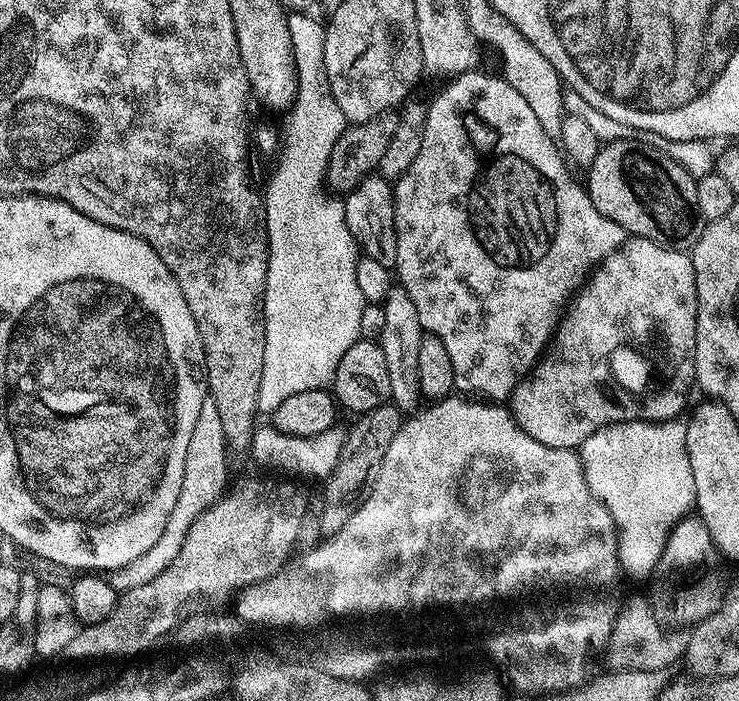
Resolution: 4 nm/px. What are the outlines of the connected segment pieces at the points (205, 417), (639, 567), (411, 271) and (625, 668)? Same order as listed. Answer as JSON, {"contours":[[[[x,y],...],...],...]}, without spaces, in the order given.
{"contours":[[[[205,398],[202,402],[202,410],[198,414],[198,422],[194,422],[194,434],[190,437],[190,446],[186,450],[186,470],[182,474],[182,490],[178,490],[178,502],[174,502],[174,510],[170,510],[166,530],[162,530],[158,542],[154,542],[154,546],[150,546],[150,550],[142,554],[142,558],[134,558],[134,562],[111,573],[110,579],[117,593],[130,590],[134,586],[142,586],[150,582],[150,578],[158,578],[158,574],[166,570],[168,563],[178,558],[178,550],[182,550],[188,531],[194,526],[196,519],[211,504],[225,495],[229,487],[228,456],[230,457],[230,452],[224,442],[222,418],[218,418],[218,406],[214,406],[211,398]]],[[[680,418],[669,420],[623,420],[600,428],[579,449],[580,461],[590,490],[610,510],[616,523],[620,545],[618,558],[620,570],[632,580],[647,581],[655,573],[658,558],[677,523],[693,511],[696,502],[694,474],[686,454],[686,423]]],[[[481,70],[464,72],[460,76],[449,79],[448,84],[432,100],[428,113],[424,116],[418,158],[410,162],[410,170],[395,181],[392,189],[394,198],[394,230],[398,242],[398,258],[394,269],[398,277],[399,287],[410,294],[410,302],[414,302],[414,310],[418,314],[418,322],[424,332],[432,332],[446,346],[450,354],[450,366],[454,366],[456,388],[464,394],[481,392],[481,397],[492,402],[504,402],[512,395],[522,377],[536,361],[544,355],[556,325],[559,324],[562,309],[571,301],[574,293],[588,279],[590,273],[600,261],[606,259],[613,250],[622,247],[626,233],[618,222],[610,222],[594,206],[583,183],[575,184],[568,173],[569,165],[558,147],[557,141],[551,140],[542,130],[538,118],[530,111],[530,102],[505,82],[503,75],[487,76]]],[[[647,595],[632,596],[619,605],[612,632],[608,635],[607,667],[614,672],[663,672],[683,657],[685,643],[683,635],[673,634],[658,622]]]]}

